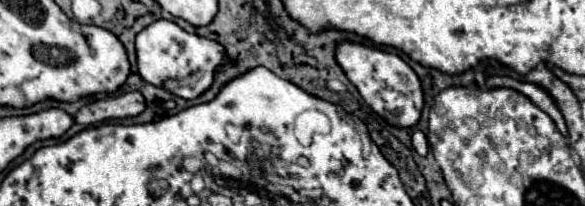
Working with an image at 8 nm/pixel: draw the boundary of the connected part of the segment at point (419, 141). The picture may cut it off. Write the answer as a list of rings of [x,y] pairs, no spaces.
[[[414,129],[411,136],[411,143],[415,151],[425,157],[429,152],[427,136],[420,130]]]

